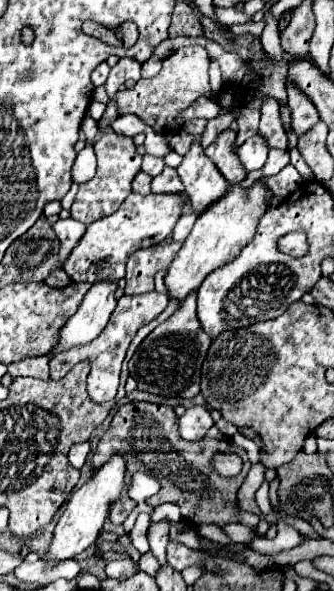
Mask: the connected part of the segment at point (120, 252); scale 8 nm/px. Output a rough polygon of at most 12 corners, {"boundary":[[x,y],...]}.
{"boundary":[[132,192],[88,226],[64,262],[74,282],[124,278],[166,240],[186,194]]}

